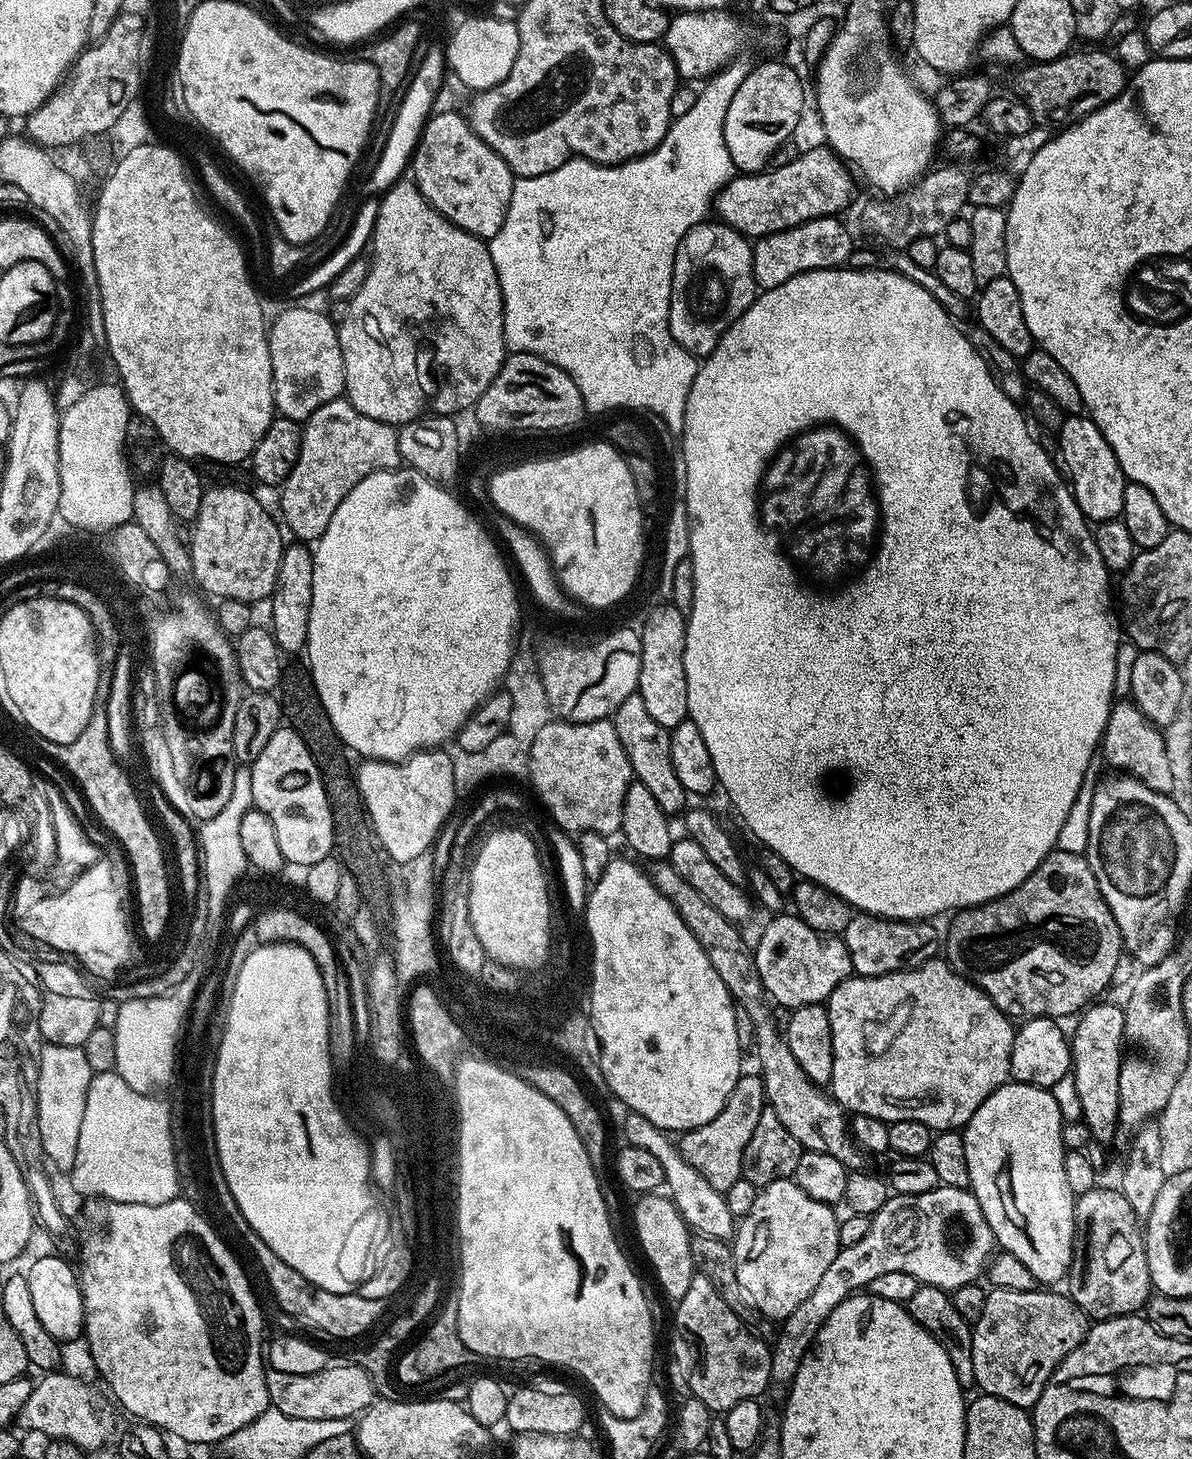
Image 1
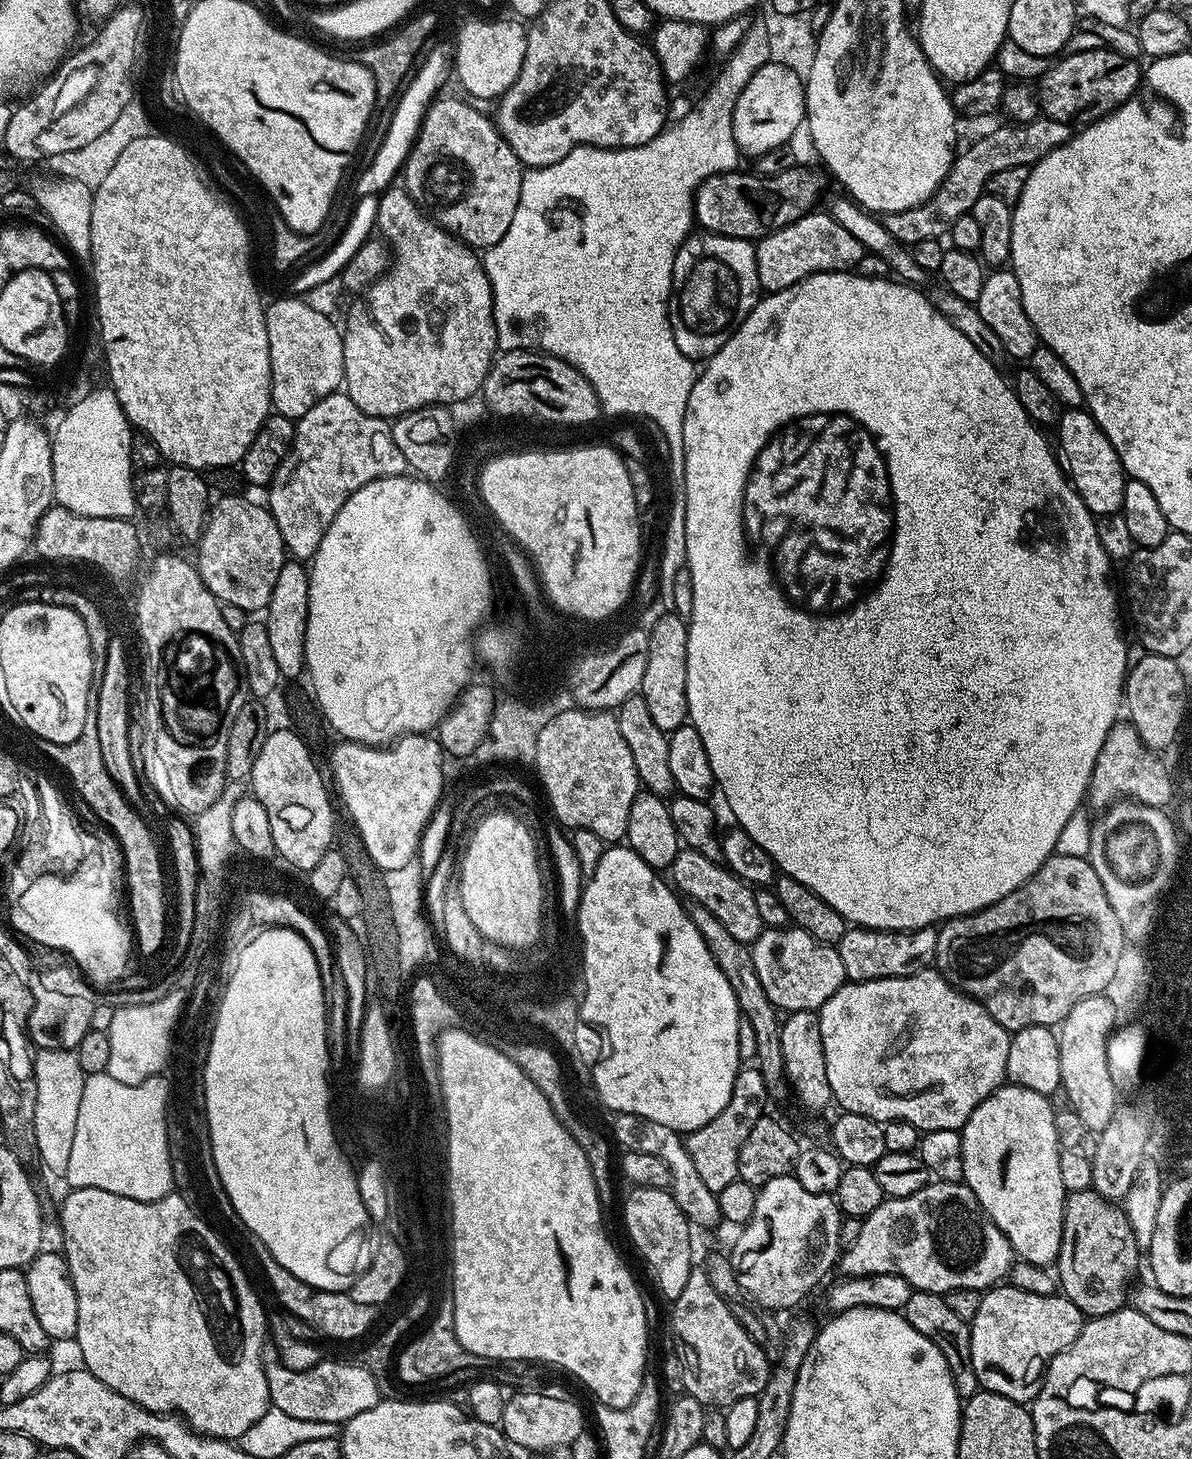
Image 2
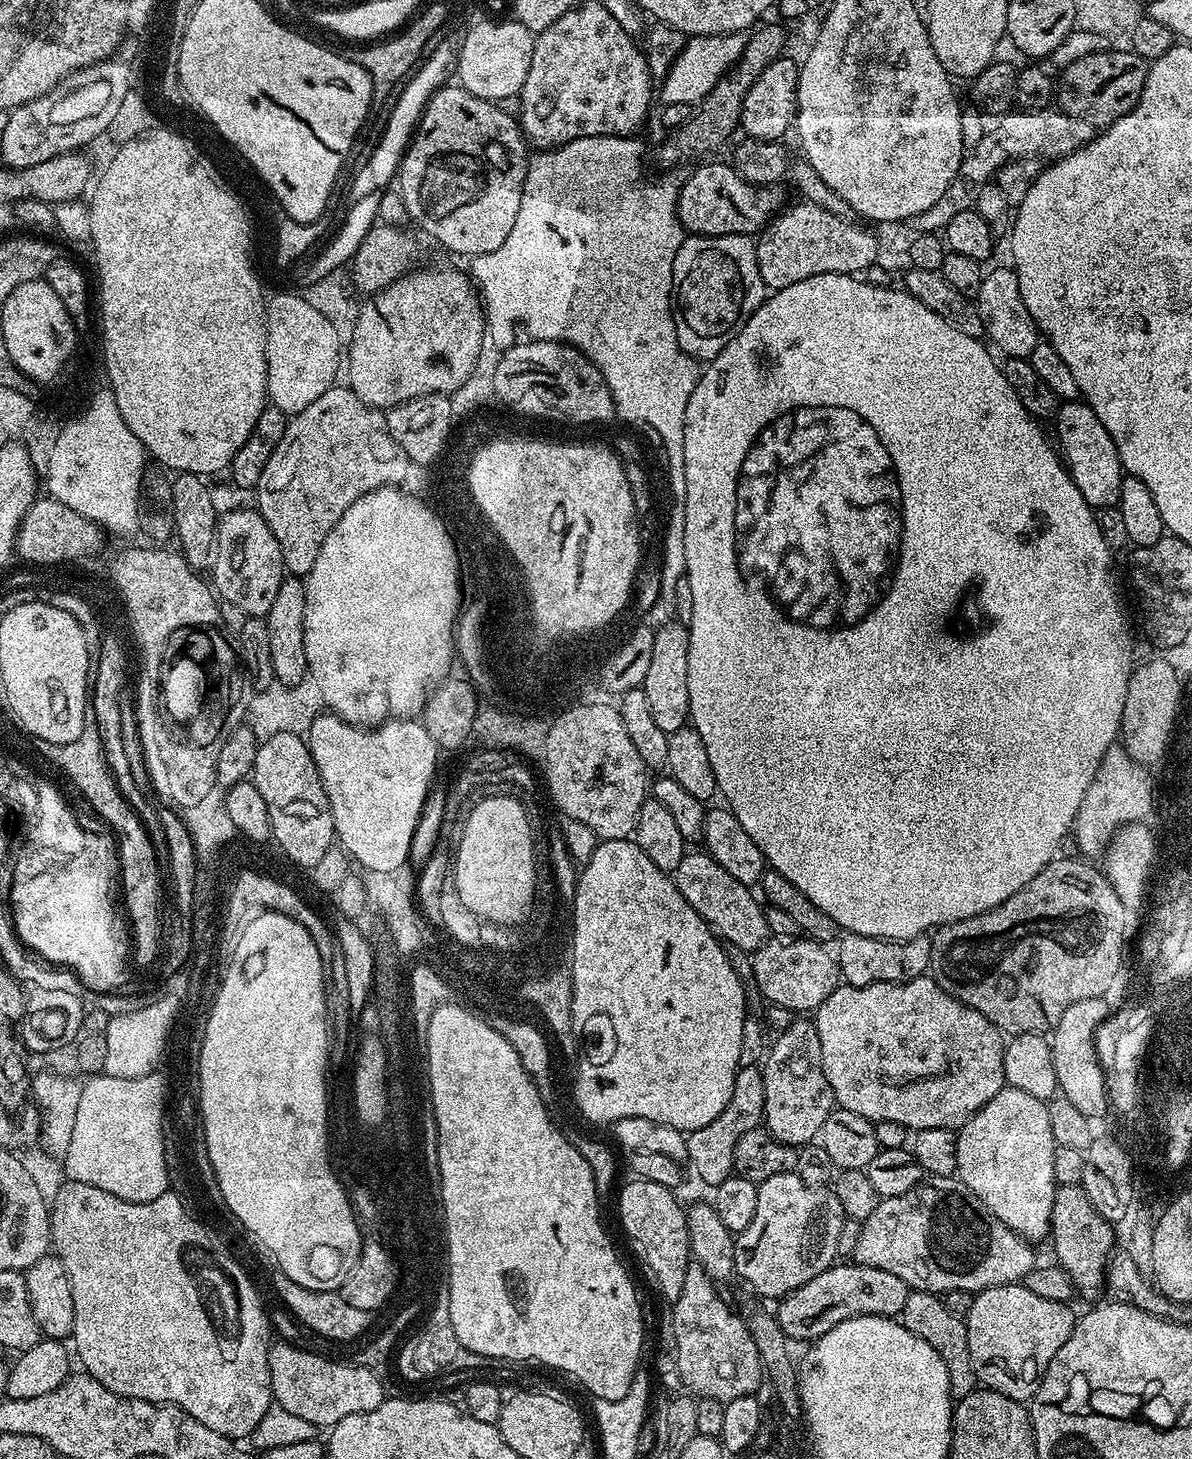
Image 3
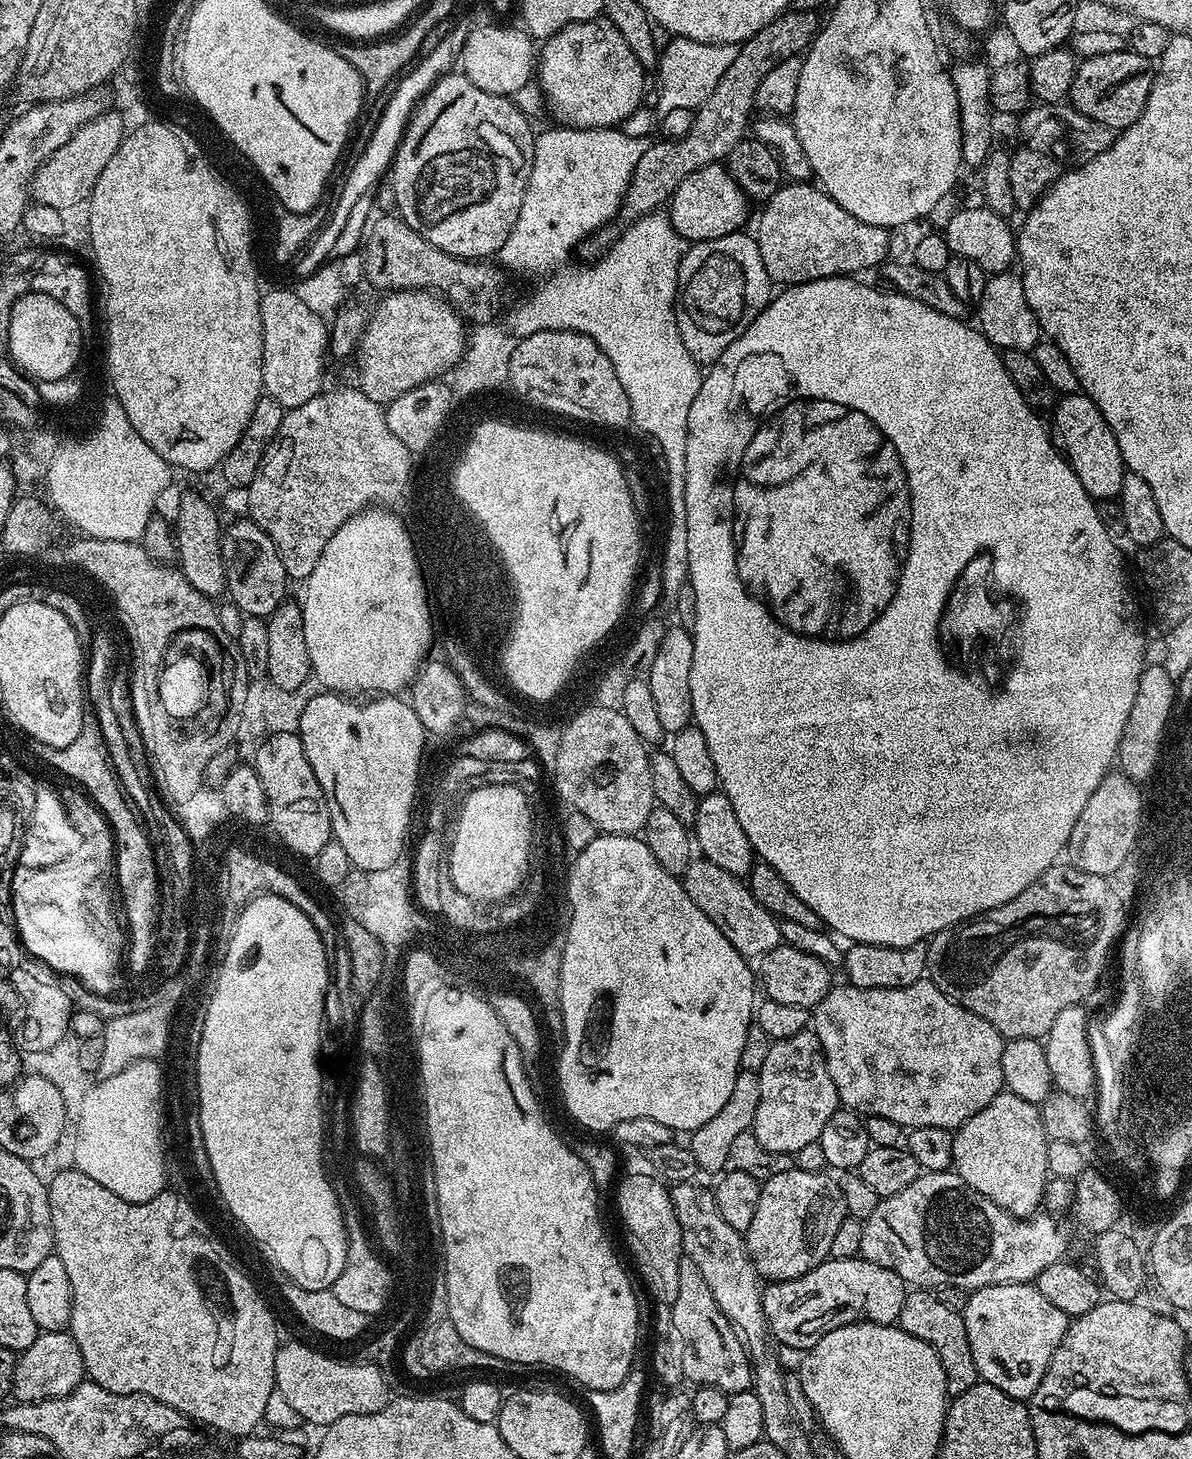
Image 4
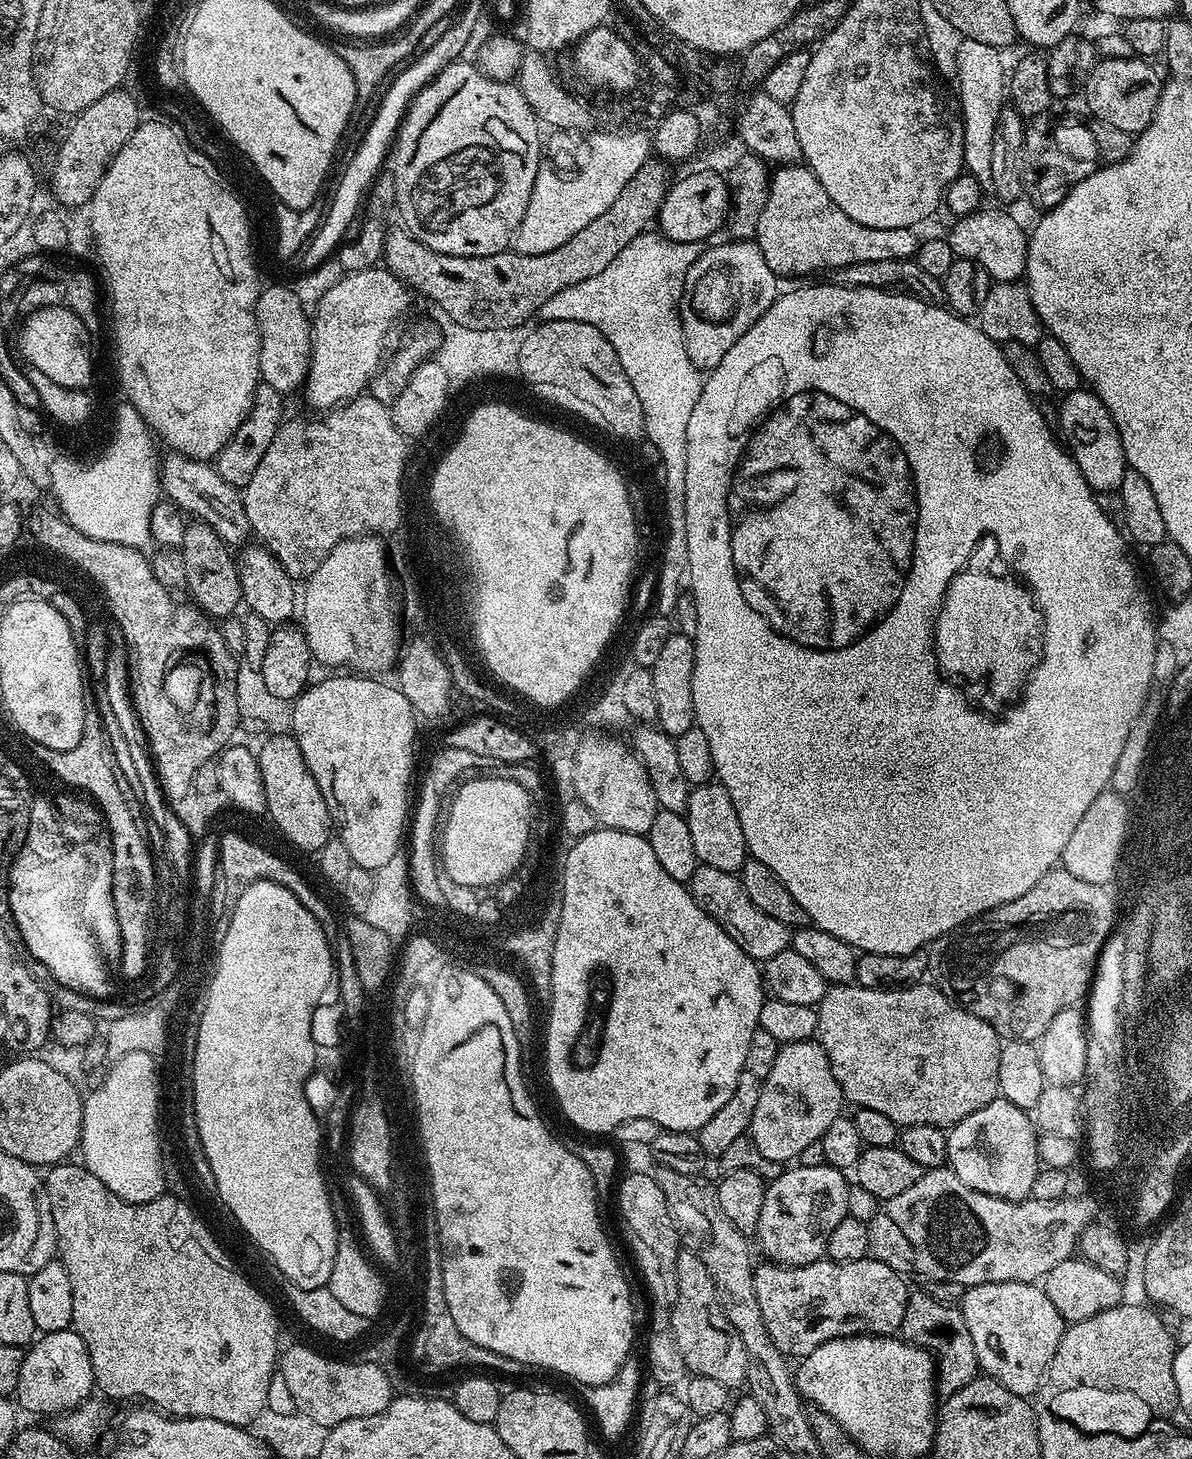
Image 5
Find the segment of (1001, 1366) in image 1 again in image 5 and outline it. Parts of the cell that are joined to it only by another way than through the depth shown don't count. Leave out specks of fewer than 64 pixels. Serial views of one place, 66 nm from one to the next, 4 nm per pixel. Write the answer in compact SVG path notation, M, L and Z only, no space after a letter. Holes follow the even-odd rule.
M990 1282L964 1289L964 1297L958 1305L966 1318L966 1330L970 1330L970 1338L974 1342L974 1354L978 1358L981 1369L991 1379L997 1380L1006 1390L1028 1398L1040 1387L1044 1372L1048 1369L1050 1358L1054 1358L1054 1350L1058 1350L1058 1342L1062 1342L1066 1321L1062 1314L1054 1308L1039 1283L1023 1284L1022 1282Z

